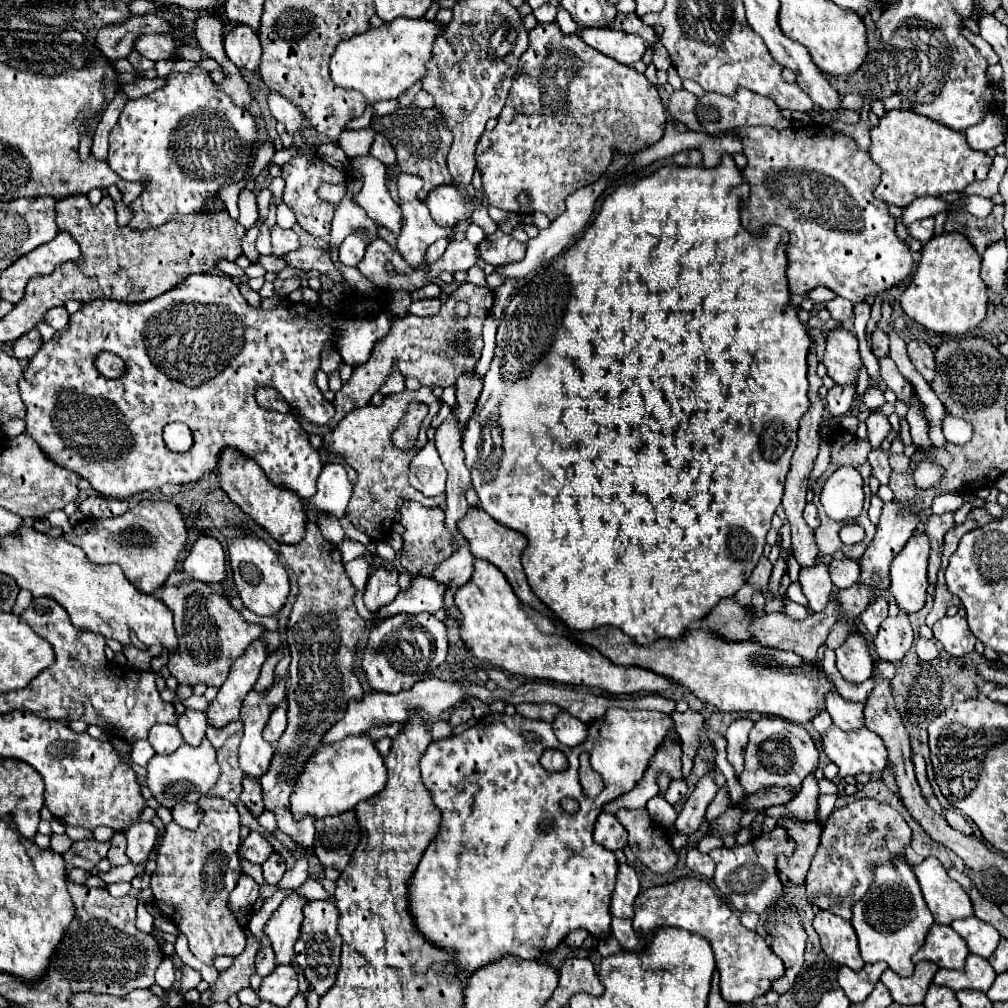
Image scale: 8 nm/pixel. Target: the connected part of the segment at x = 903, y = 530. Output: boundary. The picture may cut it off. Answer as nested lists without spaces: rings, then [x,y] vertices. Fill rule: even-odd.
[[[894,500],[884,504],[880,524],[876,526],[876,536],[860,560],[860,568],[862,568],[860,586],[870,586],[874,590],[876,598],[888,590],[888,586],[890,586],[890,562],[904,548],[904,544],[908,542],[908,538],[912,536],[912,532],[916,530],[916,524],[918,524],[918,516],[902,512],[902,508],[904,506],[894,502]]]

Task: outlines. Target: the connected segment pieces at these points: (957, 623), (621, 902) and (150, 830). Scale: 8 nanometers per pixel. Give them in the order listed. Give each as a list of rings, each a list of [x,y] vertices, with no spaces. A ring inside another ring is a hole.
[[[960,614],[944,616],[932,626],[932,632],[934,632],[934,638],[952,656],[966,656],[974,650],[976,636],[970,632],[966,618]]]
[[[620,864],[616,888],[612,892],[612,916],[616,918],[632,918],[634,914],[634,898],[640,892],[640,882],[628,864]]]
[[[150,822],[132,824],[126,830],[126,838],[128,838],[126,856],[130,858],[130,862],[144,864],[148,860],[148,854],[152,852],[152,848],[156,844],[156,828]]]

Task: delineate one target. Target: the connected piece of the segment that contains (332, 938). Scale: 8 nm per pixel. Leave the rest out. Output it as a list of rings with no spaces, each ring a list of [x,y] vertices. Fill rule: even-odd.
[[[314,900],[314,902],[306,904],[302,928],[300,928],[300,938],[294,946],[294,950],[296,950],[296,962],[304,970],[304,976],[308,980],[310,988],[318,996],[322,996],[324,992],[328,992],[334,986],[336,974],[340,968],[342,938],[336,928],[338,928],[338,908],[334,906],[332,900]]]

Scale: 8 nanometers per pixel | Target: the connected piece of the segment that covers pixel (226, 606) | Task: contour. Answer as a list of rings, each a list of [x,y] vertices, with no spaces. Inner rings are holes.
[[[182,582],[178,588],[164,586],[162,602],[174,614],[178,650],[168,656],[168,670],[180,684],[206,684],[220,688],[232,662],[240,658],[254,640],[264,640],[268,644],[268,656],[274,654],[282,644],[278,632],[268,632],[260,624],[244,622],[244,618],[230,606],[228,598],[212,592],[212,588],[204,582]]]

